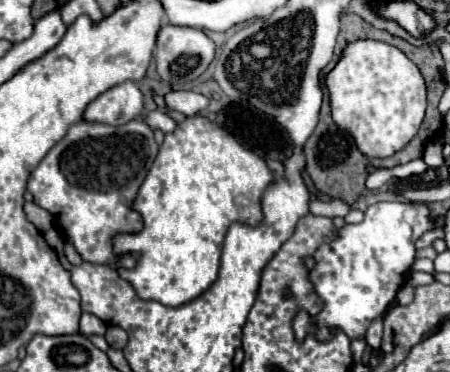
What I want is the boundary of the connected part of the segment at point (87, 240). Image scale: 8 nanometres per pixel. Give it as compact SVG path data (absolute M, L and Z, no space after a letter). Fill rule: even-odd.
M80 120L68 128L66 136L32 170L28 186L34 196L34 202L54 216L56 226L62 230L68 242L76 246L82 260L94 264L106 264L112 268L118 268L118 264L122 264L124 268L134 268L132 256L114 260L114 252L110 248L110 236L114 236L114 232L130 232L130 228L142 228L142 218L130 212L130 200L134 200L134 196L138 194L138 188L146 178L146 172L150 170L150 164L154 162L156 154L158 154L158 144L154 142L152 128L142 120L130 120L122 126L108 126L108 124Z

